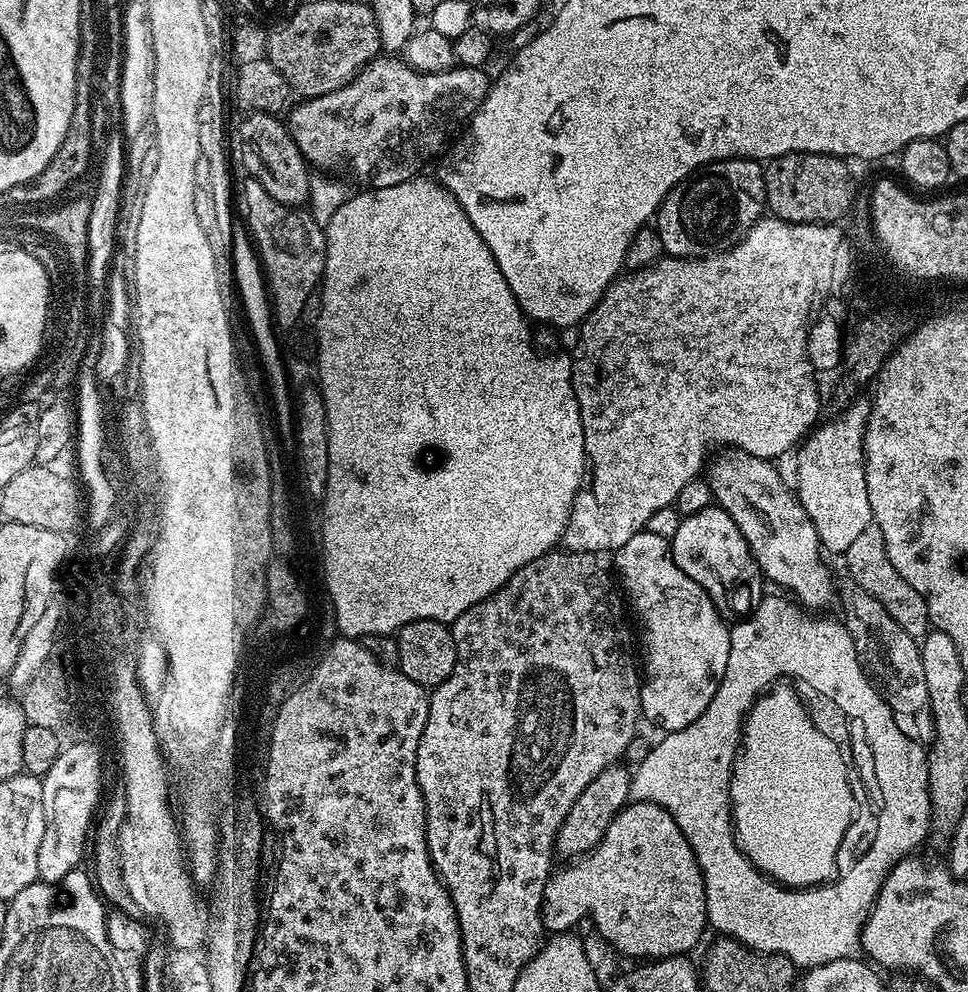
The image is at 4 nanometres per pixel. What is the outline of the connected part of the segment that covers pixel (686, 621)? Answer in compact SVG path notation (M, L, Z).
M645 530L634 534L628 542L620 548L615 549L614 557L616 556L616 572L615 575L620 575L619 583L622 585L623 595L632 603L632 608L636 611L636 620L640 623L640 628L644 631L644 648L648 651L648 661L643 661L642 664L642 683L640 685L640 711L645 721L649 720L652 724L657 724L658 727L664 728L665 733L677 732L686 726L690 726L690 722L694 722L706 710L706 706L710 706L710 698L714 698L714 694L718 690L718 686L722 682L722 678L726 674L726 658L730 658L730 624L725 617L721 616L720 612L714 606L714 602L706 594L706 590L702 590L702 586L698 586L698 582L694 582L694 578L690 578L686 574L682 574L682 570L674 562L672 557L672 549L669 541L664 540L656 532Z

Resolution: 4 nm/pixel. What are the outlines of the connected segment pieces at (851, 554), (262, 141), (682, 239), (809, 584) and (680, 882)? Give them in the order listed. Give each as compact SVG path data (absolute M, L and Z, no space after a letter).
M868 524L866 530L862 530L862 534L858 534L858 538L854 538L854 542L850 542L850 546L842 553L842 560L848 567L847 575L851 580L858 586L862 586L862 590L866 590L874 598L878 598L878 602L882 602L886 614L890 614L890 618L894 618L894 622L898 622L898 626L902 626L906 630L906 634L917 638L928 635L930 621L926 602L922 598L922 594L918 594L918 590L914 590L914 586L910 586L910 582L906 582L906 578L902 578L902 574L898 574L898 570L894 570L894 566L886 554L882 530L878 530L876 524Z
M249 112L239 118L241 120L236 128L236 136L244 143L244 164L248 167L247 171L262 182L270 198L293 206L307 205L308 191L311 188L310 175L308 176L310 164L288 133L287 123L279 115L270 112Z
M747 158L713 160L712 163L696 169L669 190L668 197L660 203L660 210L654 217L654 227L662 238L662 246L667 255L695 258L724 252L733 244L737 244L765 212L763 167L757 161Z
M739 448L720 450L716 460L706 464L708 488L712 491L715 503L742 530L742 538L752 551L761 572L772 580L785 593L791 594L805 609L820 610L834 600L834 580L832 572L824 565L820 539L814 522L796 499L791 487L784 485L777 466L771 460L763 460L754 454L746 454Z
M648 800L625 804L624 809L610 822L606 834L598 842L598 846L590 852L585 852L575 862L565 864L568 864L565 868L557 867L549 875L544 887L544 901L540 907L540 913L542 914L544 927L549 933L559 934L575 929L574 926L579 920L584 920L589 916L592 919L593 926L600 931L601 938L606 943L613 944L622 955L644 956L640 958L647 958L649 961L653 961L663 960L666 956L683 956L691 953L691 948L703 938L704 928L707 929L709 927L708 915L706 914L706 886L702 878L702 870L698 866L698 858L694 858L694 850L690 846L690 842L686 842L682 830L678 830L678 822L674 822L674 818L662 806L652 804Z

